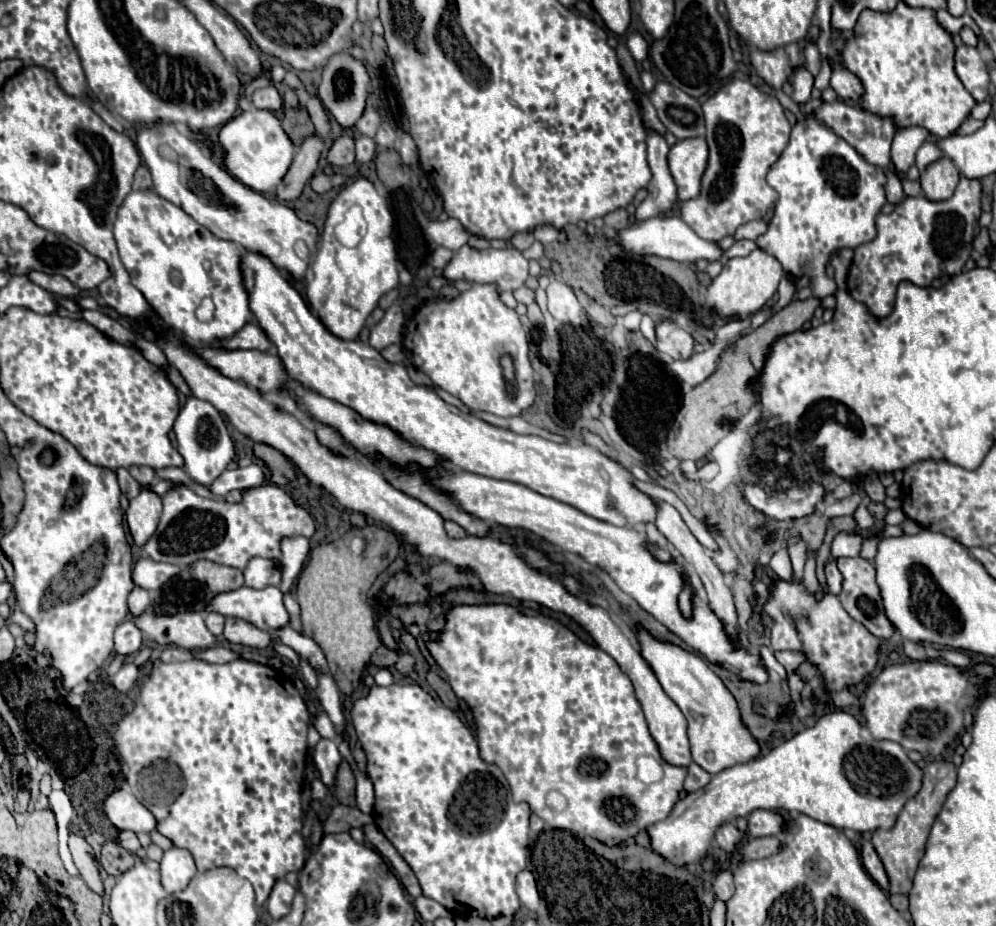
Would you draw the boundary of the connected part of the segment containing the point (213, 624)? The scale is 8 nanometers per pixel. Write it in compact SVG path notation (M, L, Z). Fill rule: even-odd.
M216 612L206 614L206 626L208 626L208 630L210 630L216 638L220 638L220 636L222 636L222 628L224 628L224 616L220 616L220 614L216 614Z

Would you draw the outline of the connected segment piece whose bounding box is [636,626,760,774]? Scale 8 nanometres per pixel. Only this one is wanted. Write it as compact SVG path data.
M638 626L636 640L640 644L642 658L654 670L660 686L686 716L692 760L700 764L700 768L704 768L710 774L716 774L726 770L728 766L750 762L760 754L756 738L750 734L750 730L740 718L736 698L700 656L672 642L662 642L654 638L642 626Z

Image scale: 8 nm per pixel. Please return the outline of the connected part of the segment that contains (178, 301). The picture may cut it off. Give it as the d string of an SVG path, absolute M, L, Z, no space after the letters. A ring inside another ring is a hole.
M156 192L128 194L118 210L114 236L132 284L142 292L158 318L186 338L202 344L228 340L228 336L234 336L244 324L254 320L240 270L242 248L216 238L182 208L160 198ZM204 296L214 302L214 318L210 322L200 322L194 314Z

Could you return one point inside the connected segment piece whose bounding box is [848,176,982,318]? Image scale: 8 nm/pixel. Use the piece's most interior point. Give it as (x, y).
(919, 241)

